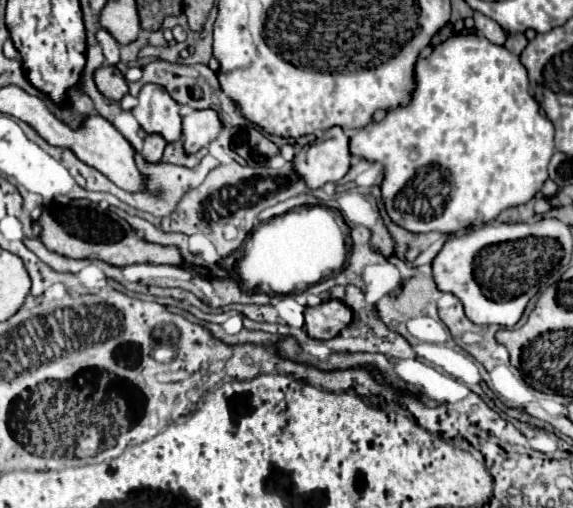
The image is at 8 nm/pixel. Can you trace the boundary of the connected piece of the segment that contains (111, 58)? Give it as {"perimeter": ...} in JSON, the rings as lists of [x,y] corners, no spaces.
{"perimeter":[[[99,28],[97,30],[97,42],[101,44],[107,62],[115,66],[119,62],[119,44],[117,44],[117,40],[105,28]]]}

